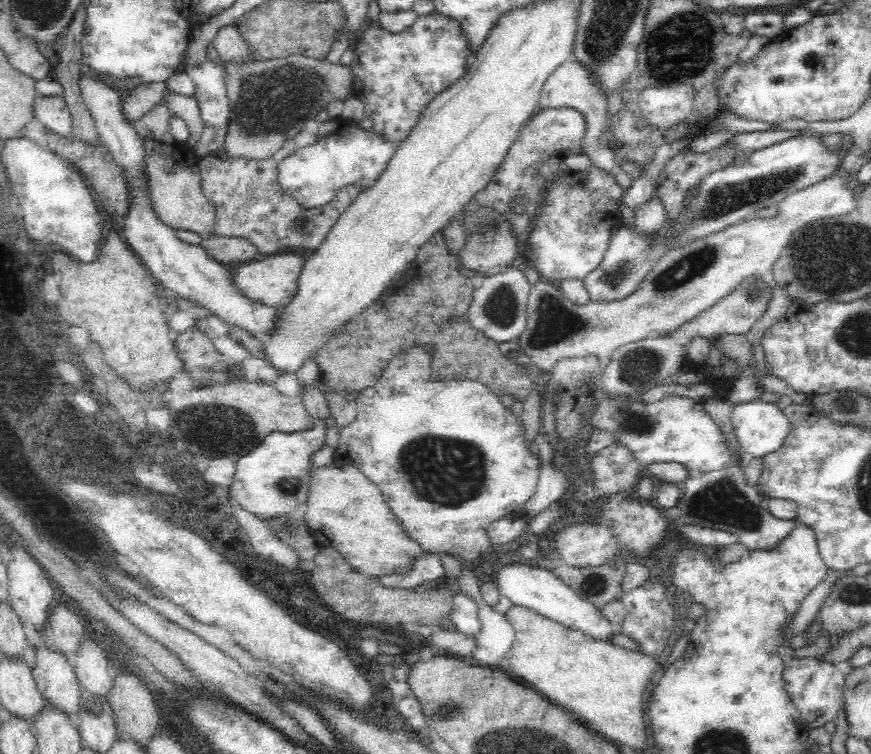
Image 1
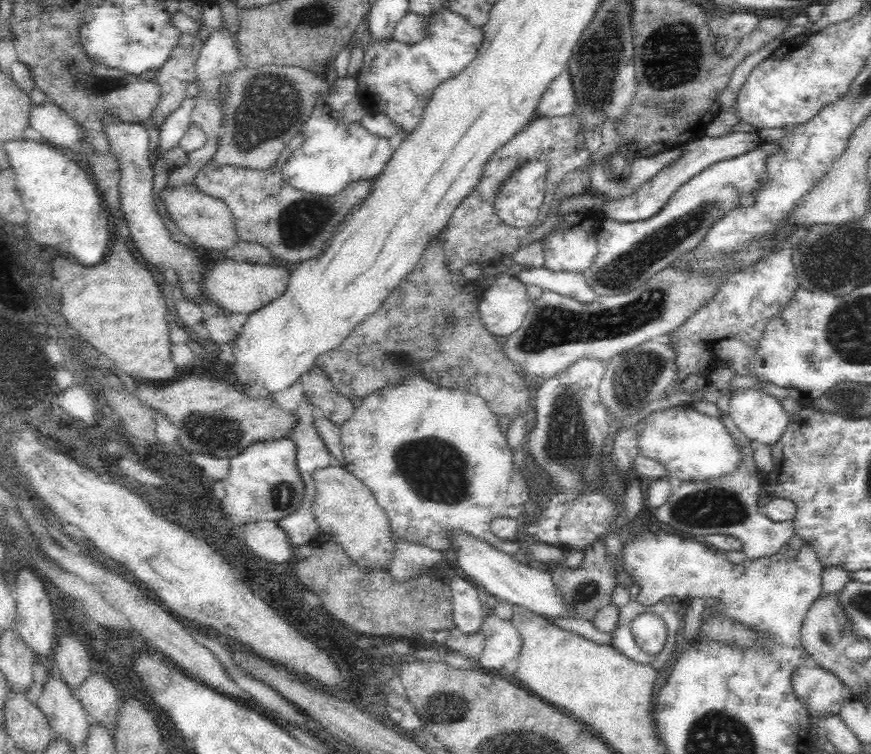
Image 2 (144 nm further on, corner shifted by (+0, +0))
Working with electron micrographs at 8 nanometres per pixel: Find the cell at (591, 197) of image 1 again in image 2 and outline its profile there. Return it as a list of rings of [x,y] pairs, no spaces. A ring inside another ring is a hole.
[[[580,206],[574,208],[566,214],[560,214],[560,222],[558,226],[546,234],[540,244],[542,244],[542,258],[544,258],[544,268],[548,268],[554,274],[584,274],[592,268],[594,260],[598,258],[600,252],[600,242],[598,236],[604,230],[604,222],[608,220],[608,216],[604,214],[604,208],[590,208],[590,206]]]

